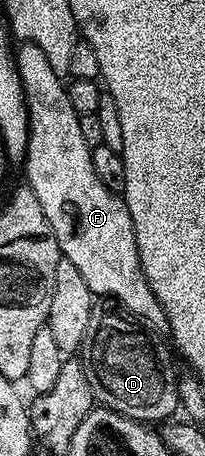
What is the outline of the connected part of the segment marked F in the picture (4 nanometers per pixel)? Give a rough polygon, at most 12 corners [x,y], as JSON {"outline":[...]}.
{"outline":[[16,58],[25,182],[61,258],[147,328],[168,317],[129,202],[96,177],[63,76]]}

